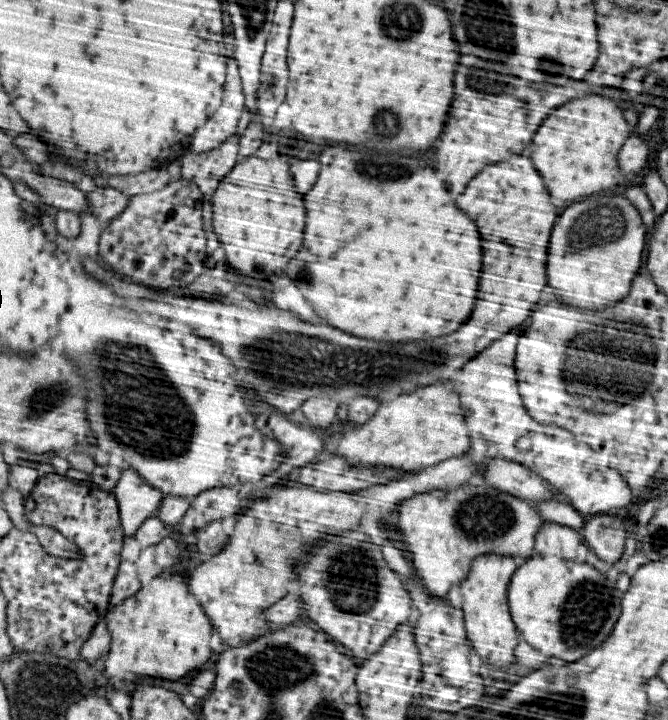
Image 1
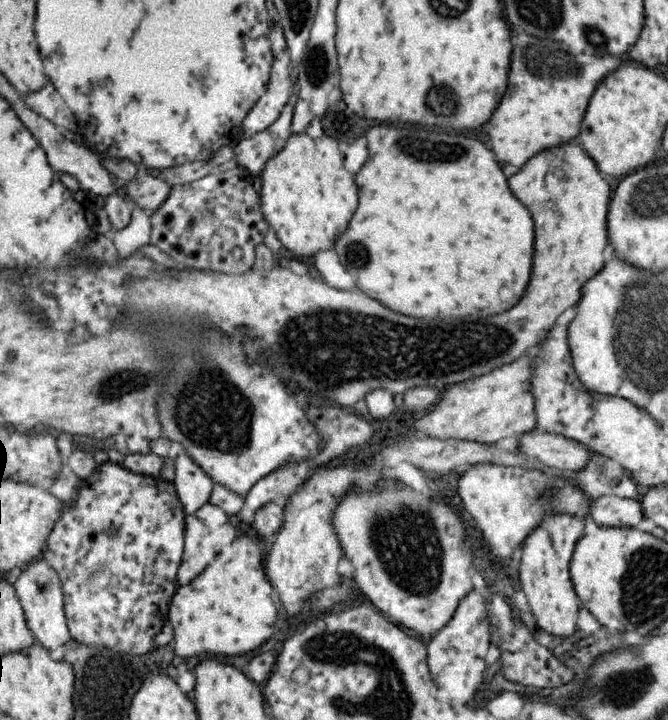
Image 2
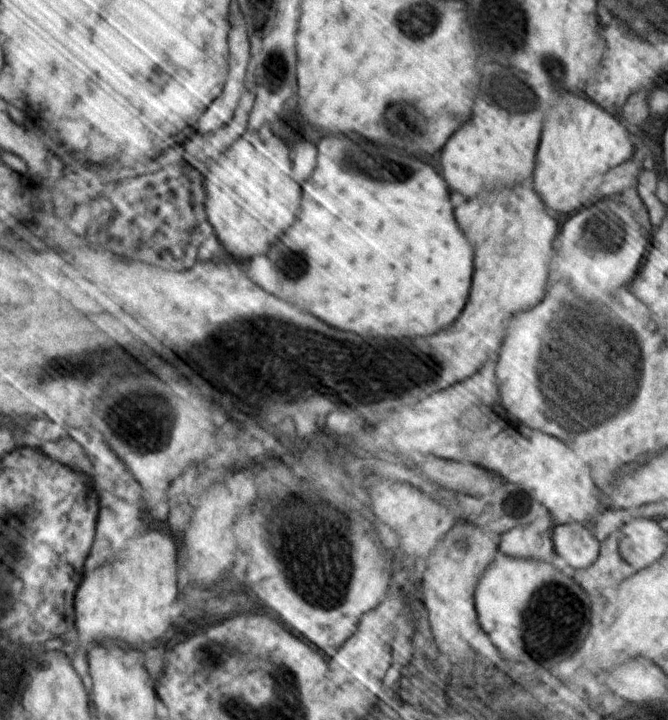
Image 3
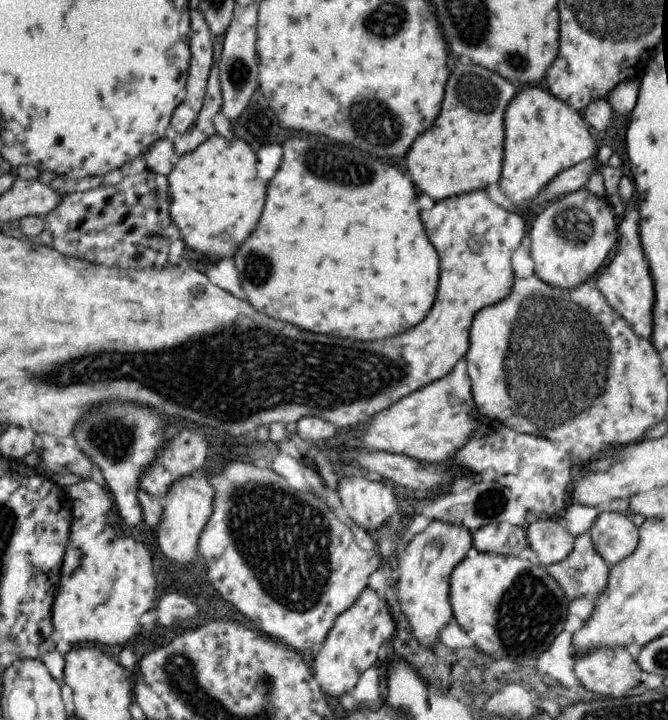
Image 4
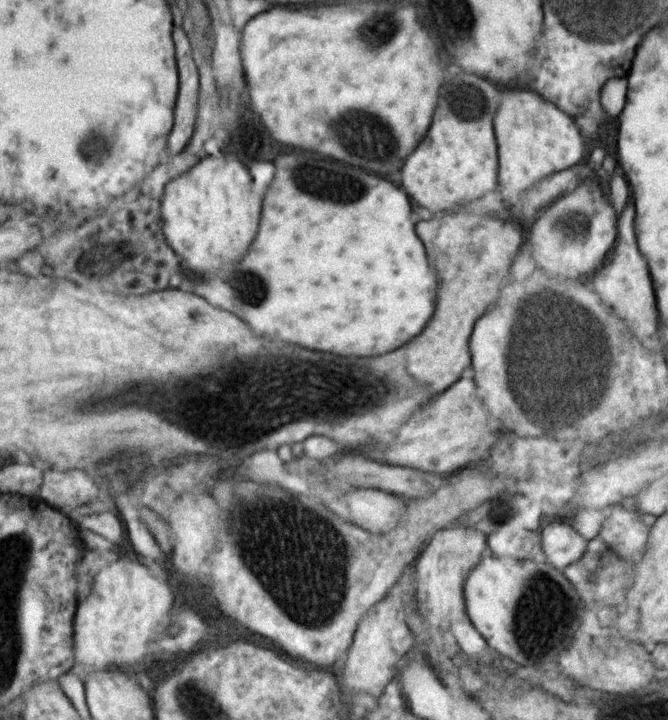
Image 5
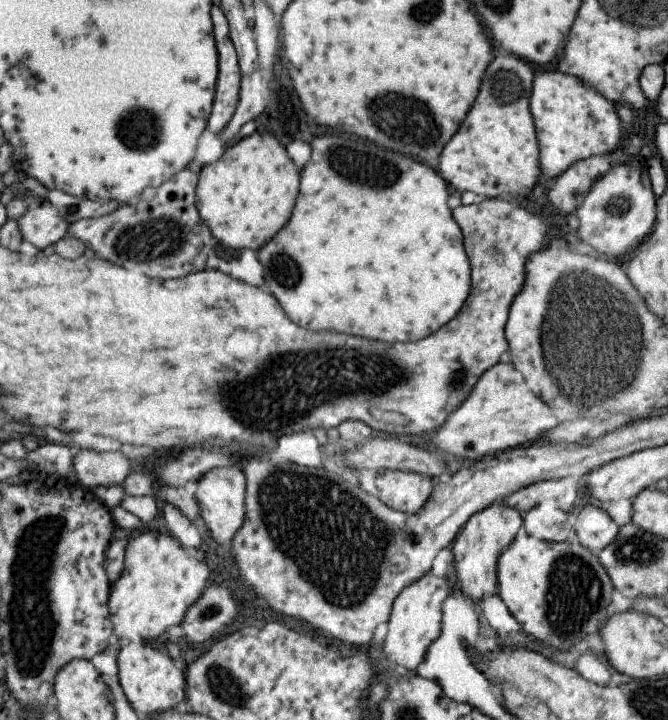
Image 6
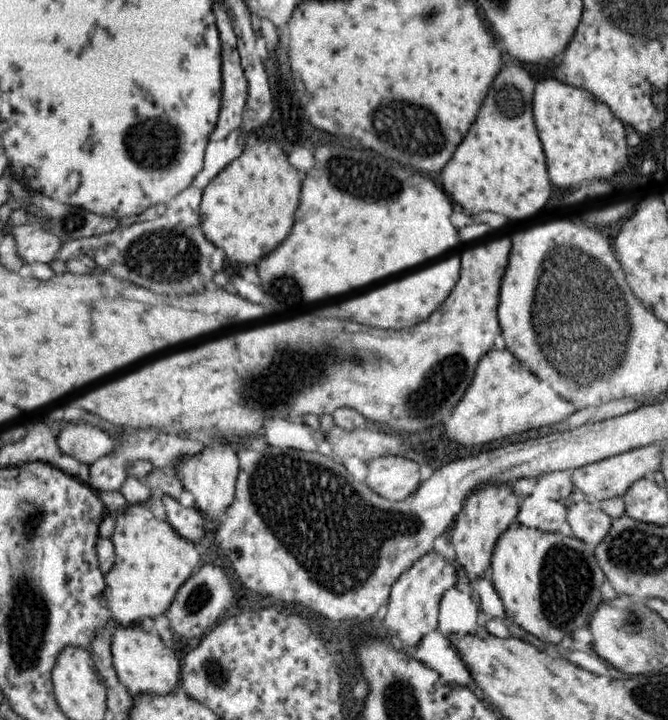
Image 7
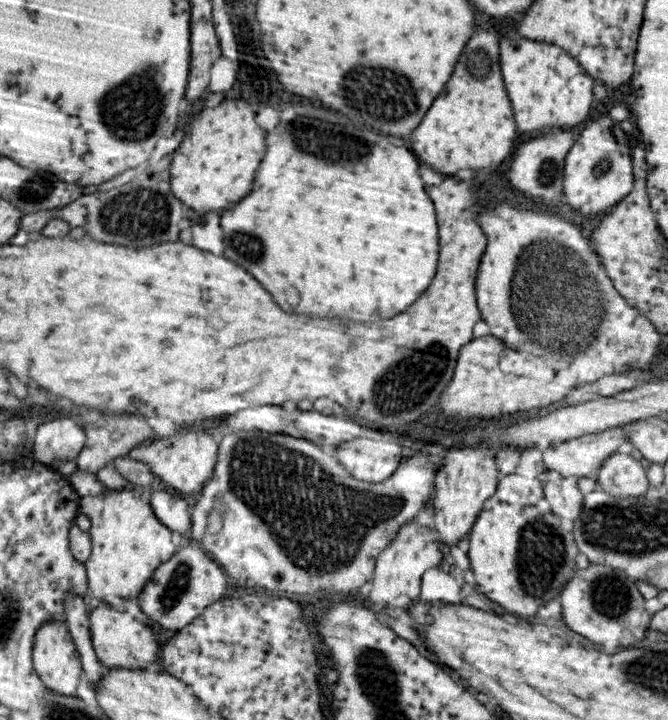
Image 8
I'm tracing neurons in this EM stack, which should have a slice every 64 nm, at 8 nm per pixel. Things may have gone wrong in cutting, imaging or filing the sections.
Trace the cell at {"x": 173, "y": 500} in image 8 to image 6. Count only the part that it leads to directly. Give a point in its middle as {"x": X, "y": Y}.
{"x": 189, "y": 535}

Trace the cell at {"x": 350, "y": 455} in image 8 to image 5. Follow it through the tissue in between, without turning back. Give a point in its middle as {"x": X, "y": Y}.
{"x": 371, "y": 510}

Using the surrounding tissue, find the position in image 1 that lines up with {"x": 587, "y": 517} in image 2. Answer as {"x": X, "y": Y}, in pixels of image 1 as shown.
{"x": 525, "y": 541}

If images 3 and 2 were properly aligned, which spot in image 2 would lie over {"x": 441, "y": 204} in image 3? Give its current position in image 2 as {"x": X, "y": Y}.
{"x": 495, "y": 179}

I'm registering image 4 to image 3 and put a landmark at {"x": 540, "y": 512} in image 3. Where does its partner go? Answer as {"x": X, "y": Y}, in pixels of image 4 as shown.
{"x": 514, "y": 511}

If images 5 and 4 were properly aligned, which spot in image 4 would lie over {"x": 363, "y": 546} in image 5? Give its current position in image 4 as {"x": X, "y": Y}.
{"x": 349, "y": 531}

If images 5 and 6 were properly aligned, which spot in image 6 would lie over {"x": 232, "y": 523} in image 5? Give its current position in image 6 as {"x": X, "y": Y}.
{"x": 268, "y": 505}

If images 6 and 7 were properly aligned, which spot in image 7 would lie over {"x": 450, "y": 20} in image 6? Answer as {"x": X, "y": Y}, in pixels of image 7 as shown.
{"x": 453, "y": 27}

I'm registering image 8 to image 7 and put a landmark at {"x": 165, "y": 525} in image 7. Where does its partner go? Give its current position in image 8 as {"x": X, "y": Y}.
{"x": 148, "y": 514}

